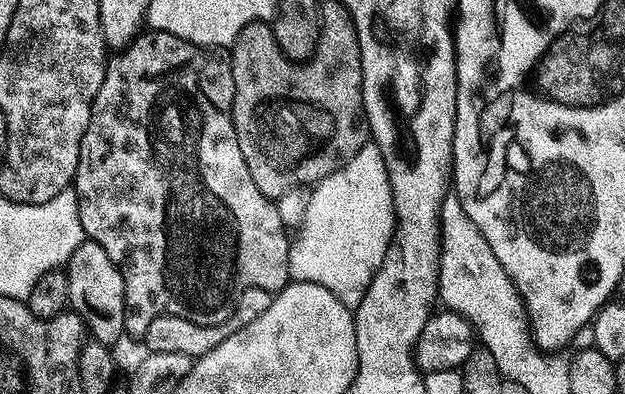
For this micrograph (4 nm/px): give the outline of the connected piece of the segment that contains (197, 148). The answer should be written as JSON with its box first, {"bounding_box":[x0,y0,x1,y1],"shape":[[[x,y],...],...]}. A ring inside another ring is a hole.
{"bounding_box":[75,29,291,336],"shape":[[[145,29],[128,47],[120,48],[119,53],[108,56],[103,85],[99,85],[99,93],[95,93],[91,121],[79,145],[75,190],[79,221],[85,230],[86,239],[94,239],[96,243],[103,245],[103,249],[107,249],[107,257],[111,257],[119,273],[123,273],[126,336],[145,336],[147,325],[151,325],[155,317],[164,315],[187,317],[187,321],[195,321],[195,325],[219,325],[219,321],[227,321],[227,317],[231,317],[239,297],[247,289],[267,289],[276,293],[291,281],[291,235],[279,217],[276,202],[259,193],[259,185],[255,185],[251,169],[247,169],[247,161],[243,161],[243,149],[239,149],[239,137],[235,137],[233,124],[234,97],[235,81],[231,69],[231,55],[225,49],[200,47],[198,43],[188,43],[171,33]]]}

